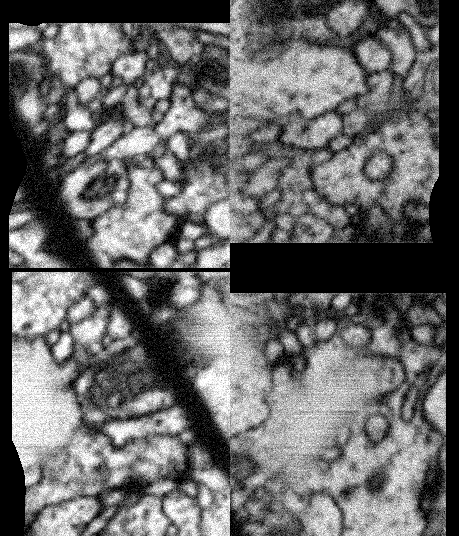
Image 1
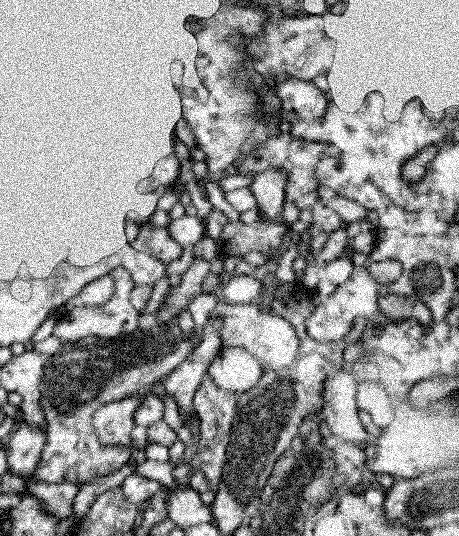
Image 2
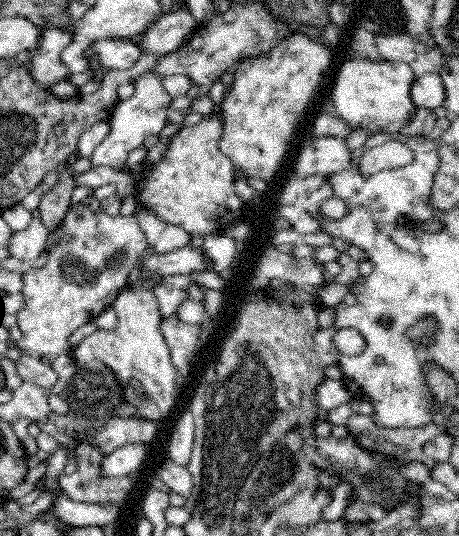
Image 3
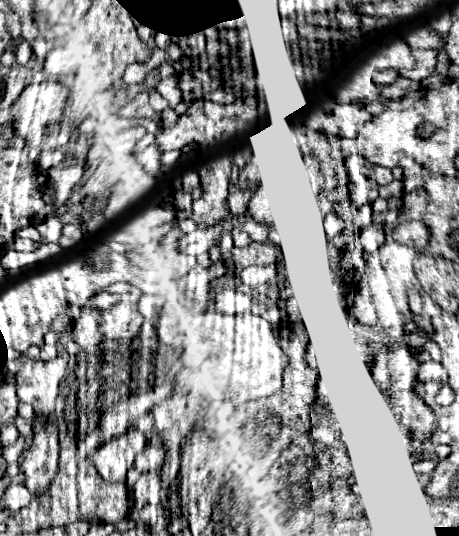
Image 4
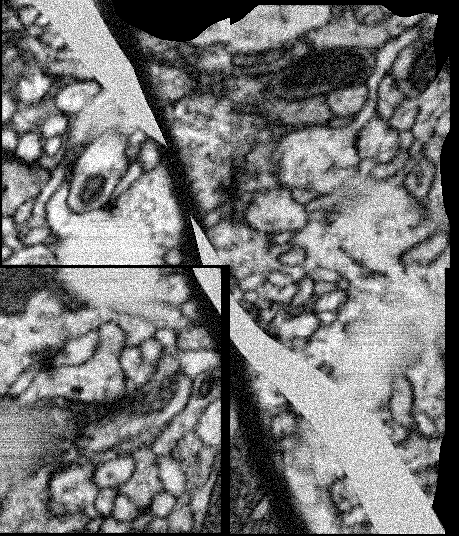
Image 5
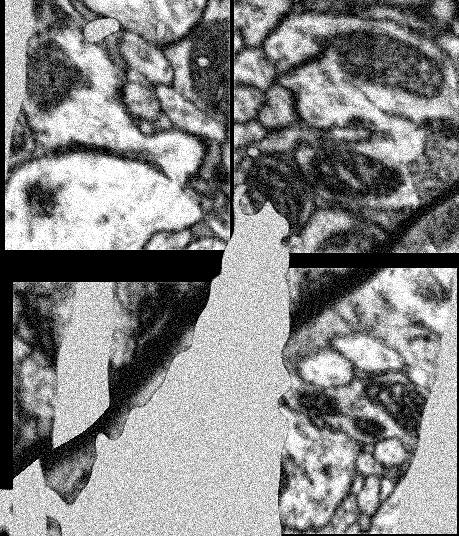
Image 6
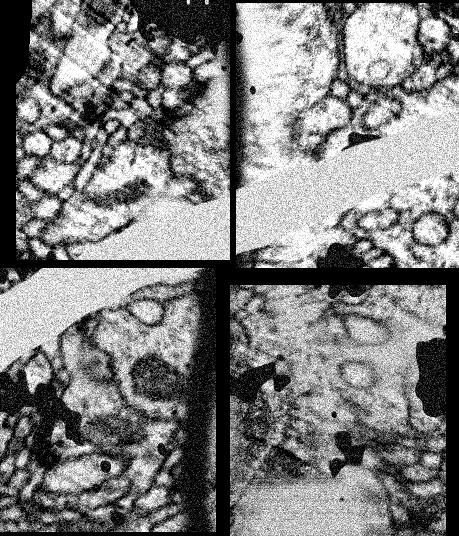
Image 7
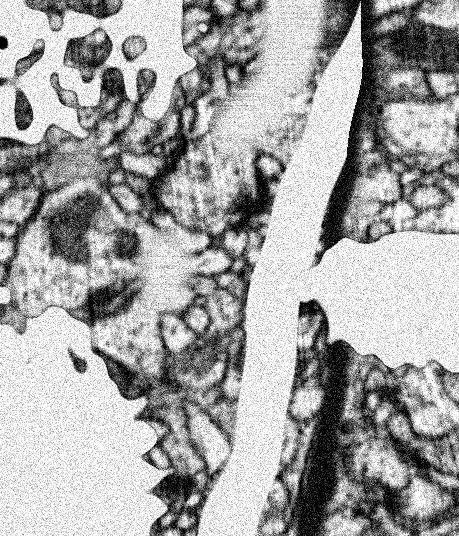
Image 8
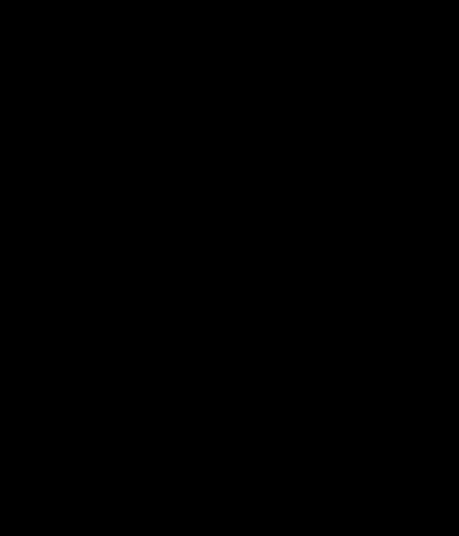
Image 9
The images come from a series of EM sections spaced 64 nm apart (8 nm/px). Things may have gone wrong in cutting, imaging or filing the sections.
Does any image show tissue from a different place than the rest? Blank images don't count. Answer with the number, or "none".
6

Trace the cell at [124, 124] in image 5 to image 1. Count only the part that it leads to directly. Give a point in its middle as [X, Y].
[107, 135]

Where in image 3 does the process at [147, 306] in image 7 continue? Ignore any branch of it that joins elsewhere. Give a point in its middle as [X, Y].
[107, 320]

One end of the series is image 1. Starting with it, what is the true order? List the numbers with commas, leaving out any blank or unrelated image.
1, 4, 2, 5, 8, 3, 7

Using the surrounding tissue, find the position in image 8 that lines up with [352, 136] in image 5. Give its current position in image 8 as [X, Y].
[446, 116]

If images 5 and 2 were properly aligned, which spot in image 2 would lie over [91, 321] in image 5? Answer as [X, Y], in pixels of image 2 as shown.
[106, 264]

